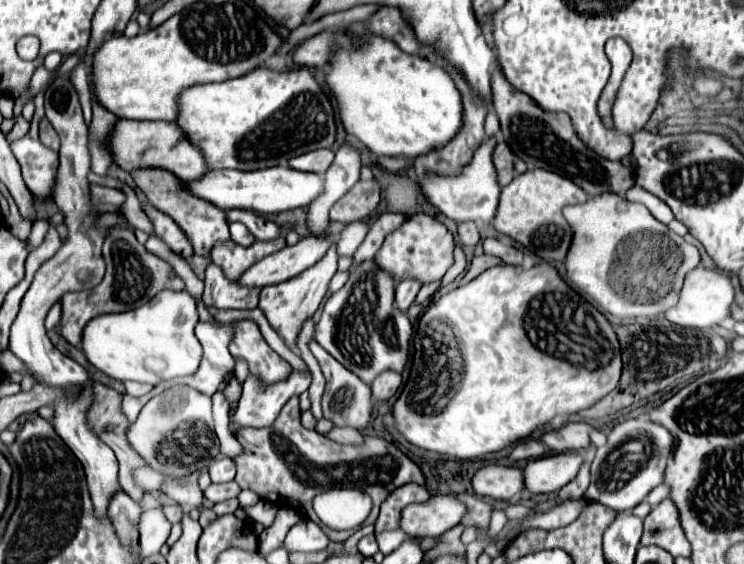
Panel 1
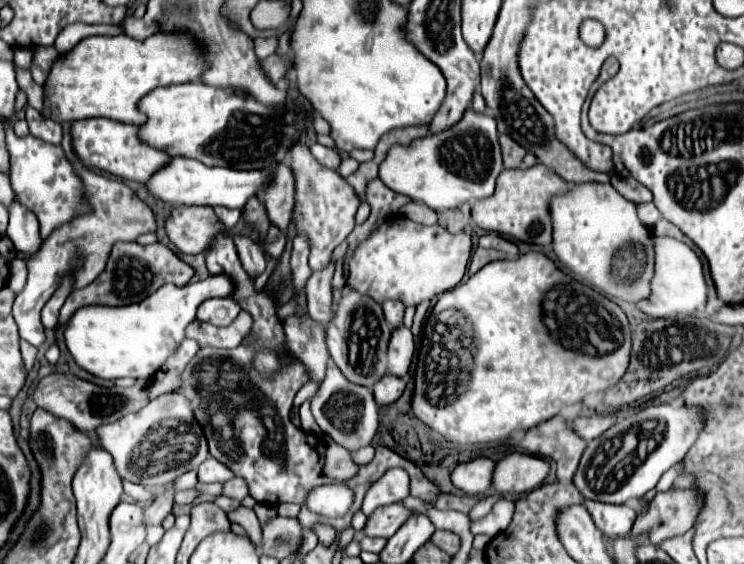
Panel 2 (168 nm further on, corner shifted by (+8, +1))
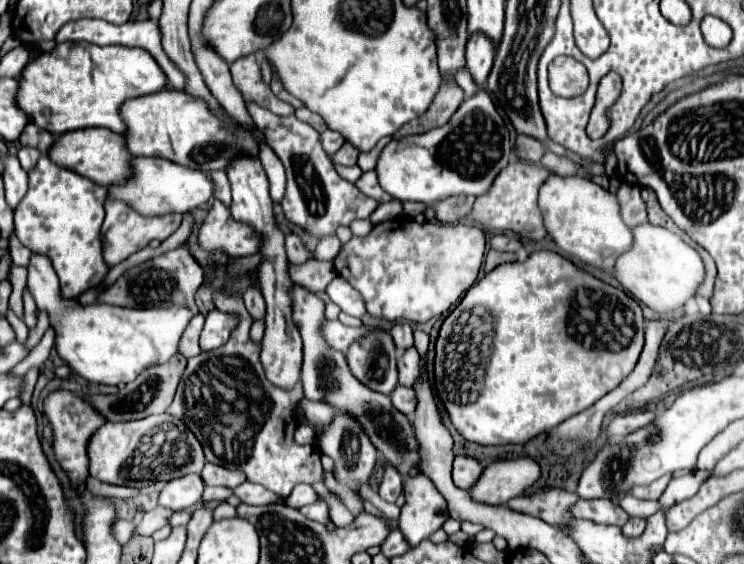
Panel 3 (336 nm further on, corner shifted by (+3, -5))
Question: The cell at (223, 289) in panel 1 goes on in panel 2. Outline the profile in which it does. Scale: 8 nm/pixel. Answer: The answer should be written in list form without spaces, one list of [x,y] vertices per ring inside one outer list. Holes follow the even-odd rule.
[[[232,297],[206,299],[204,303],[200,303],[196,319],[204,323],[212,323],[216,327],[224,327],[230,325],[238,313],[240,313],[240,305]]]

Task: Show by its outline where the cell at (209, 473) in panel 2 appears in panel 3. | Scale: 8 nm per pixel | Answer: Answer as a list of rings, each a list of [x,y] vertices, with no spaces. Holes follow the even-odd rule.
[[[205,463],[201,477],[205,481],[205,485],[223,485],[223,487],[231,487],[235,489],[237,485],[241,485],[245,481],[245,473],[241,471],[229,471],[221,465],[213,465],[213,463]]]

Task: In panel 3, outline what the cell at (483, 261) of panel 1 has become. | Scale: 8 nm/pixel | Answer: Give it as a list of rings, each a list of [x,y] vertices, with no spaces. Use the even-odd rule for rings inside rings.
[[[489,249],[487,259],[485,259],[485,271],[491,271],[491,269],[495,269],[497,265],[501,265],[505,261],[515,261],[515,255],[513,253],[499,253],[495,249]]]

